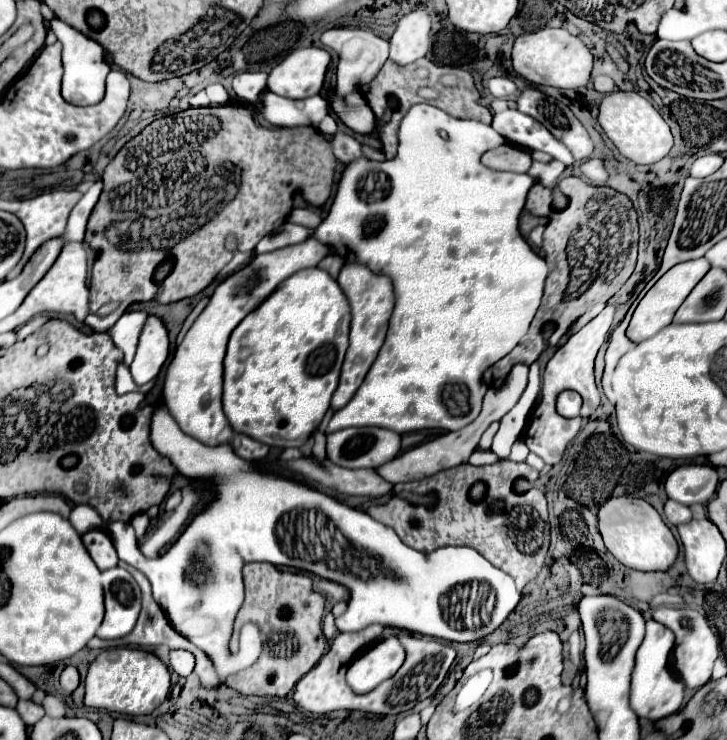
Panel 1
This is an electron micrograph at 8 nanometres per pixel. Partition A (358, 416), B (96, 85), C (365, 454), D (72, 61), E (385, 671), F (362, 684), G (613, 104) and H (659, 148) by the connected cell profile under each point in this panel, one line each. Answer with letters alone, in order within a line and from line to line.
A
B D
C
E F
G H

